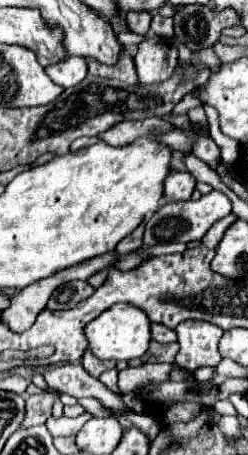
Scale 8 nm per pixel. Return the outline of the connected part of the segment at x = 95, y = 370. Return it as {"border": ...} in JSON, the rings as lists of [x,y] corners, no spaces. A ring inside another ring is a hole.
{"border":[[[88,349],[82,357],[82,367],[92,375],[92,377],[100,377],[100,373],[108,371],[108,369],[114,369],[116,367],[116,361],[100,361],[98,357],[92,355],[92,351]]]}

